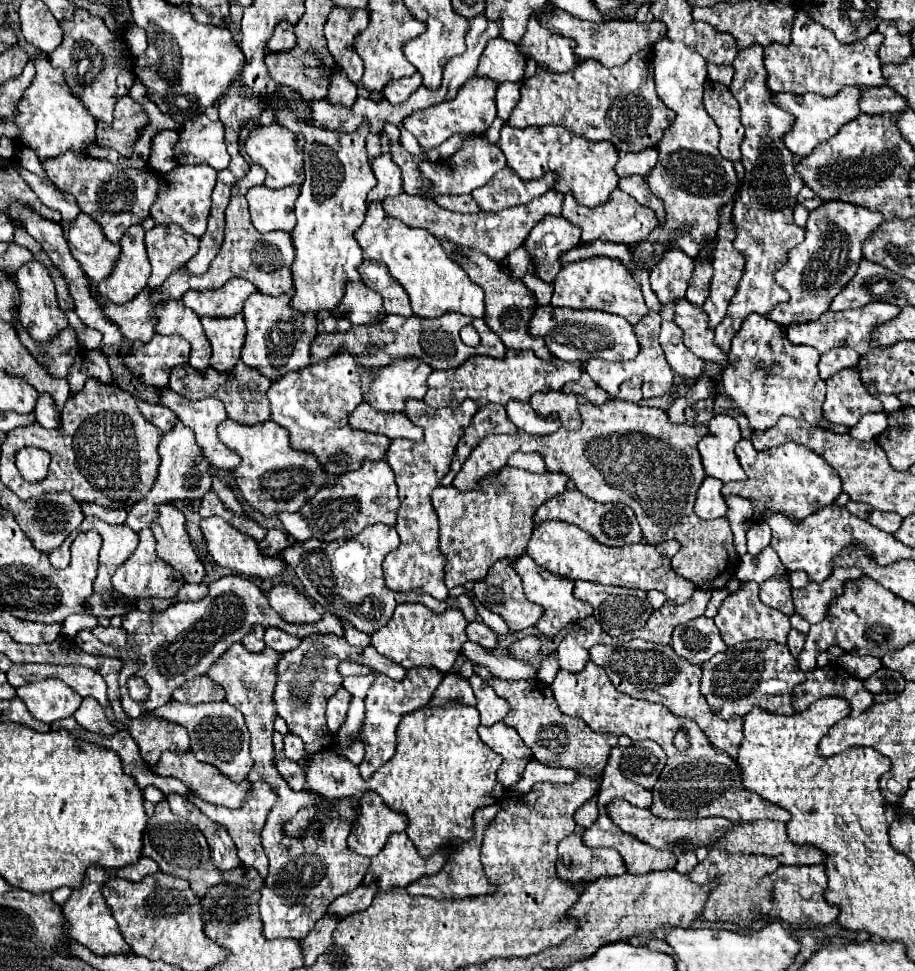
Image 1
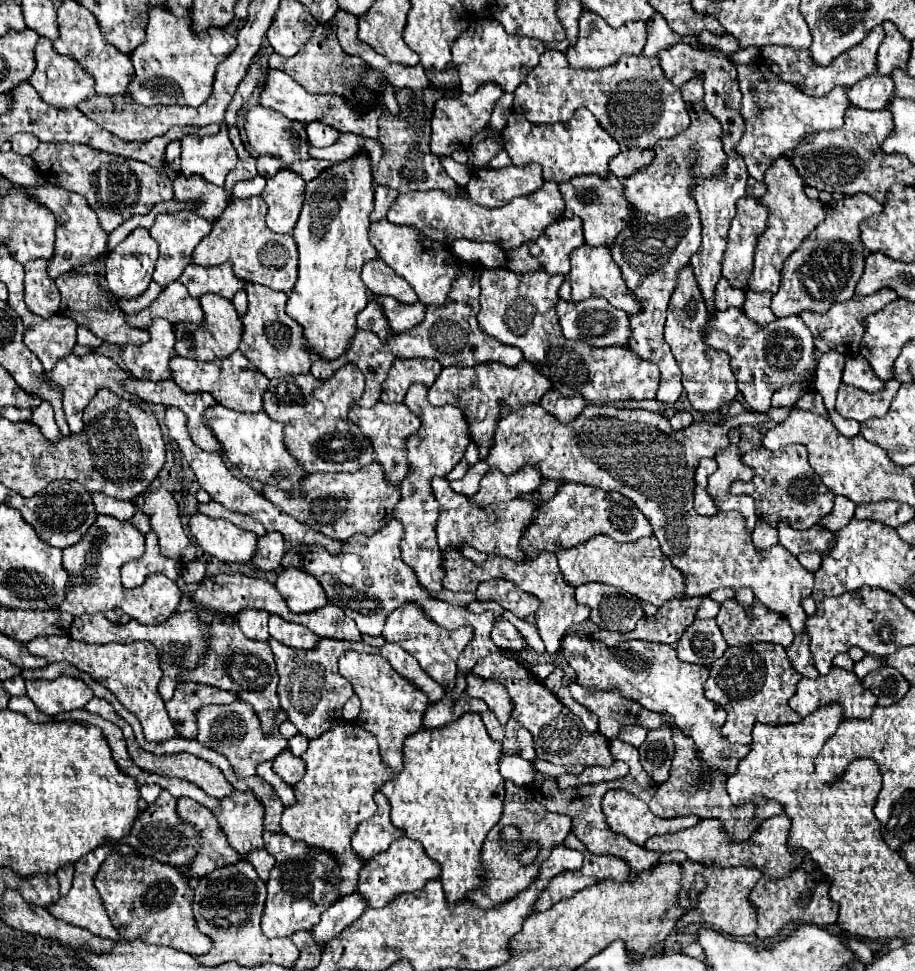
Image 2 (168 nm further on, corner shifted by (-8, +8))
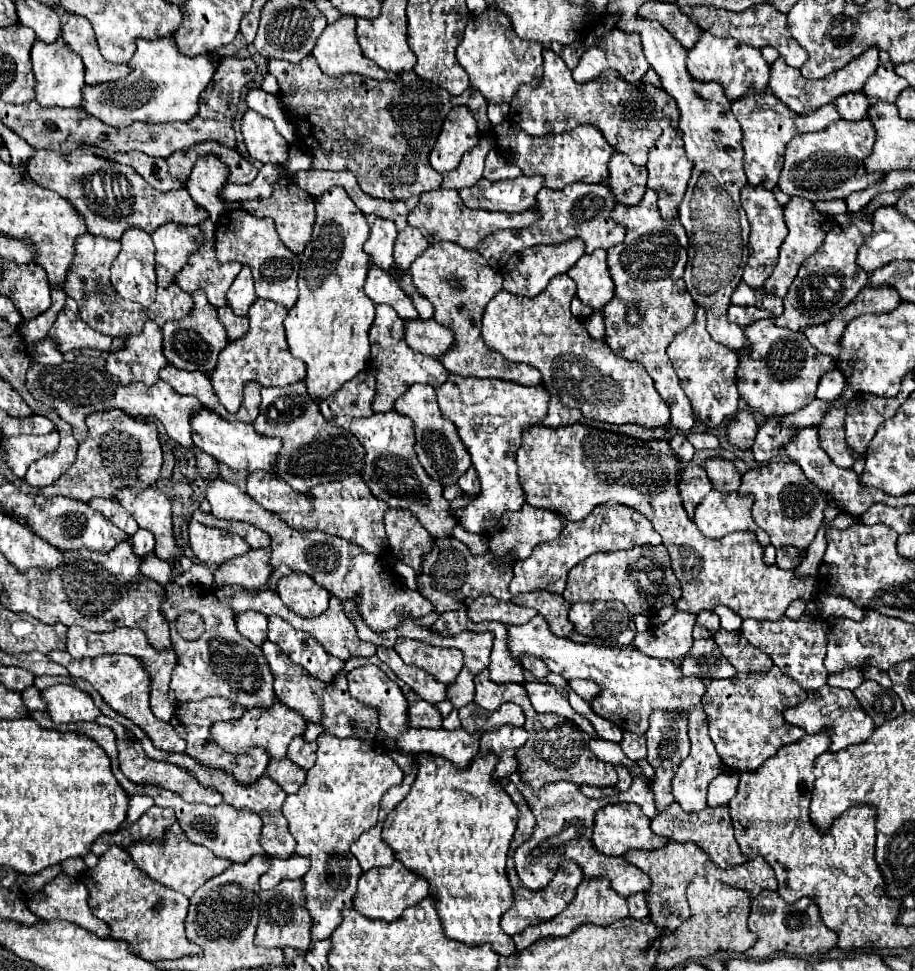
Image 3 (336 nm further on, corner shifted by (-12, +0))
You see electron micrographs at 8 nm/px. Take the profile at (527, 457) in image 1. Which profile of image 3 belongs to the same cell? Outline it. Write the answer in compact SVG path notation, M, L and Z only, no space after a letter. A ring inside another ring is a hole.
M450 374L448 380L436 388L436 398L442 416L456 424L458 434L472 456L472 464L476 466L482 484L478 498L462 510L460 524L464 520L464 530L486 534L501 519L504 512L520 510L526 502L518 482L514 454L520 448L522 432L544 420L550 394L544 384L520 386L516 382L498 378L484 380Z

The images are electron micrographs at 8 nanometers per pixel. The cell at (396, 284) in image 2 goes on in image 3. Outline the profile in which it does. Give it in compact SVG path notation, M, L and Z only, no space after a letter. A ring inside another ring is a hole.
M370 268L368 280L364 286L364 292L374 304L388 304L392 306L402 320L418 318L418 312L412 304L412 300L404 294L404 290L398 286L398 282L380 268Z

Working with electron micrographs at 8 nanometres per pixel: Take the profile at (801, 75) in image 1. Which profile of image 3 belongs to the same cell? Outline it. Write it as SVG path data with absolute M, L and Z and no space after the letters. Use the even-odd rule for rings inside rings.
M870 46L862 56L854 58L852 62L848 62L844 68L836 70L834 74L818 80L818 82L812 82L812 80L806 80L798 68L792 68L784 62L784 58L778 58L774 64L772 64L772 70L770 70L770 86L774 90L774 94L786 104L790 106L794 112L798 114L810 114L812 110L824 106L824 104L830 104L834 102L838 96L842 94L848 94L848 92L858 92L864 88L864 82L868 82L868 78L876 72L876 66L878 66L878 46Z

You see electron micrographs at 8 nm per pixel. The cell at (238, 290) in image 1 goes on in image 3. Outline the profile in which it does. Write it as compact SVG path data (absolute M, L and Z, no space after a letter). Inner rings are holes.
M214 242L204 244L196 254L192 254L176 276L176 284L188 294L202 290L212 306L226 306L226 292L240 272L242 264L238 262L218 262L214 254Z

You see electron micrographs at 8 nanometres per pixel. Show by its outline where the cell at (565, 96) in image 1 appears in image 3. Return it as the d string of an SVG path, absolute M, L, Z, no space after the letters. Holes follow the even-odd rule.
M544 50L544 78L538 88L520 86L514 100L510 102L510 118L520 124L520 128L530 136L546 136L568 132L580 124L596 126L616 152L630 156L634 166L644 166L648 152L660 138L660 120L668 118L676 132L680 134L680 110L676 110L676 100L658 86L640 82L632 86L624 82L616 72L602 72L596 80L578 84L572 80L564 60L552 50ZM628 98L628 100L624 100Z

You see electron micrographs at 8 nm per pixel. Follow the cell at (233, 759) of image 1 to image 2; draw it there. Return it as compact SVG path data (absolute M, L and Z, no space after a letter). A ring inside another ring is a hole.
M236 700L228 706L204 706L204 710L200 710L200 714L196 714L198 718L198 740L210 748L214 748L216 752L224 754L232 768L236 770L236 776L240 778L248 778L256 774L256 766L260 762L266 760L274 760L282 750L288 748L288 740L278 732L278 726L288 720L288 714L280 708L276 712L276 728L268 734L264 734L260 720L254 712L254 708L242 700Z

